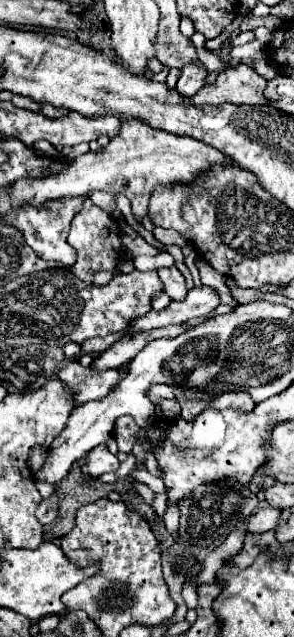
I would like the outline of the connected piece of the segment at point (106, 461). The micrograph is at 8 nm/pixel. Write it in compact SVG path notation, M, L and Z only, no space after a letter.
M98 445L94 451L90 451L90 453L84 457L82 471L84 471L86 475L100 477L104 471L118 471L118 467L120 467L118 457L112 455L106 445Z

